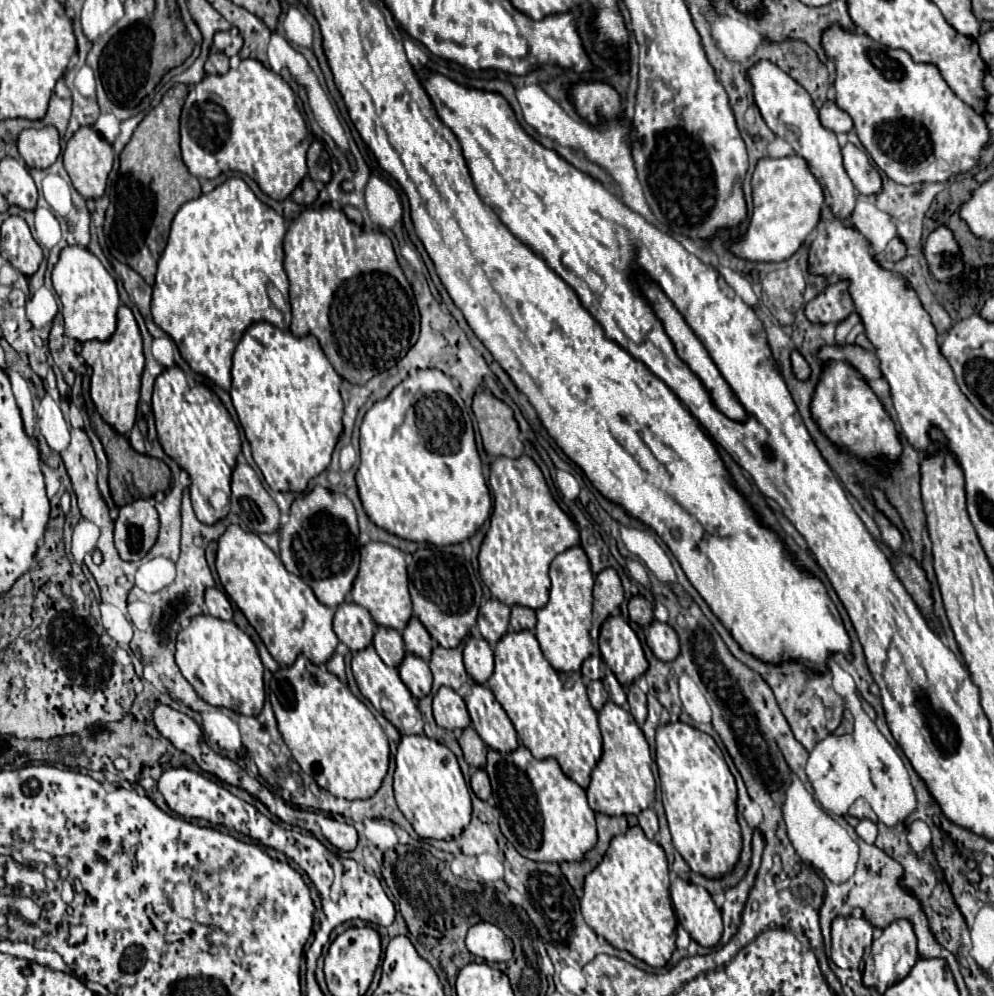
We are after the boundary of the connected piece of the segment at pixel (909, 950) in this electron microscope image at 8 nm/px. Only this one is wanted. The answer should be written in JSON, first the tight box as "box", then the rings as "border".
{"box":[872,920,920,978],"border":[[[896,920],[896,922],[892,922],[886,930],[882,930],[880,938],[872,946],[872,952],[876,954],[878,952],[876,948],[880,948],[884,944],[892,944],[892,946],[898,948],[900,960],[896,962],[896,974],[898,974],[898,978],[904,978],[904,974],[920,958],[918,950],[916,950],[916,934],[912,930],[912,924],[908,920]]]}

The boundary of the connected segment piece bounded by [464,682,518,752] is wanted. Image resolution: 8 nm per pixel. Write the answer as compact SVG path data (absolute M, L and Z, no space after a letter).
M472 684L472 694L464 698L472 726L488 748L498 752L514 752L518 748L518 734L506 716L504 708L496 702L494 694L480 684Z

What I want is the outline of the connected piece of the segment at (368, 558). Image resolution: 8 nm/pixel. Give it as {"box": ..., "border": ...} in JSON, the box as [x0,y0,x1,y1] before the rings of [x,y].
{"box":[352,542,412,632],"border":[[[368,542],[366,546],[362,546],[360,572],[352,588],[352,600],[358,606],[364,606],[378,626],[386,626],[386,628],[402,632],[412,616],[404,552],[384,542]]]}

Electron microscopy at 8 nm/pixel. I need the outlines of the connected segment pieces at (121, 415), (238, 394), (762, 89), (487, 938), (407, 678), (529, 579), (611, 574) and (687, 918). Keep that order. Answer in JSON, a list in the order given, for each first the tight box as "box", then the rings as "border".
[{"box":[82,306,144,434],"border":[[[120,306],[118,310],[118,326],[108,342],[84,342],[82,358],[92,366],[92,402],[100,412],[102,420],[108,422],[118,434],[128,434],[136,422],[136,410],[140,400],[140,378],[144,372],[144,352],[142,352],[142,336],[134,314],[128,306]]]},{"box":[230,322,344,492],"border":[[[268,322],[252,324],[242,336],[240,344],[234,350],[230,396],[244,434],[250,442],[254,462],[262,470],[264,480],[272,490],[304,492],[308,488],[308,482],[328,468],[332,452],[344,432],[344,404],[340,396],[340,384],[342,378],[330,366],[314,336],[296,338],[294,334],[274,328]]]},{"box":[748,60,856,220],"border":[[[764,60],[758,62],[756,66],[752,66],[748,70],[748,78],[754,86],[754,100],[756,106],[762,112],[764,122],[768,124],[768,128],[784,138],[798,156],[802,156],[804,160],[808,160],[810,172],[820,180],[820,184],[824,186],[824,196],[826,196],[826,206],[830,208],[830,212],[840,218],[840,220],[848,220],[852,216],[852,210],[856,206],[856,196],[854,196],[854,184],[850,182],[844,166],[842,166],[842,154],[840,154],[840,146],[836,140],[836,134],[832,130],[826,130],[820,124],[818,118],[818,110],[812,104],[810,94],[794,80],[790,78],[784,70],[780,70],[776,64]]]},{"box":[466,922,512,962],"border":[[[480,922],[468,930],[466,946],[474,956],[484,958],[486,962],[506,962],[512,958],[510,938],[488,922]]]},{"box":[398,654,432,698],"border":[[[406,654],[404,662],[398,668],[402,682],[408,686],[414,698],[424,698],[430,694],[432,688],[432,674],[428,668],[428,662],[424,662],[418,656]]]},{"box":[480,456,580,610],"border":[[[530,456],[512,458],[496,458],[490,468],[490,488],[494,494],[494,514],[490,518],[490,530],[480,548],[480,578],[490,588],[492,596],[498,598],[506,606],[528,606],[532,610],[542,608],[548,602],[550,594],[550,576],[548,568],[550,562],[568,548],[580,544],[578,526],[570,520],[570,516],[554,502],[548,484],[534,464]]]},{"box":[592,568,624,638],"border":[[[606,568],[596,576],[594,584],[594,622],[592,622],[592,636],[596,638],[602,622],[618,608],[624,600],[624,588],[614,568]]]},{"box":[670,880,722,948],"border":[[[674,880],[670,886],[672,904],[682,928],[704,948],[714,948],[722,936],[722,914],[706,888]]]}]

